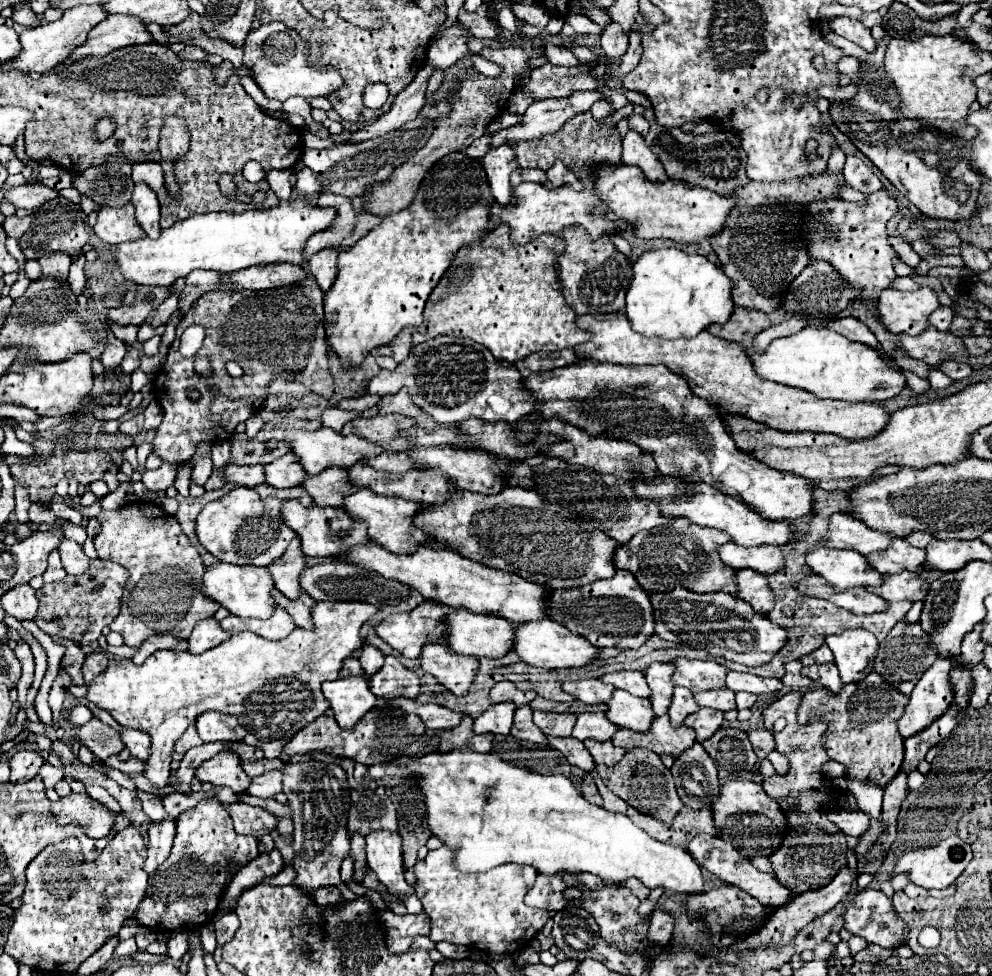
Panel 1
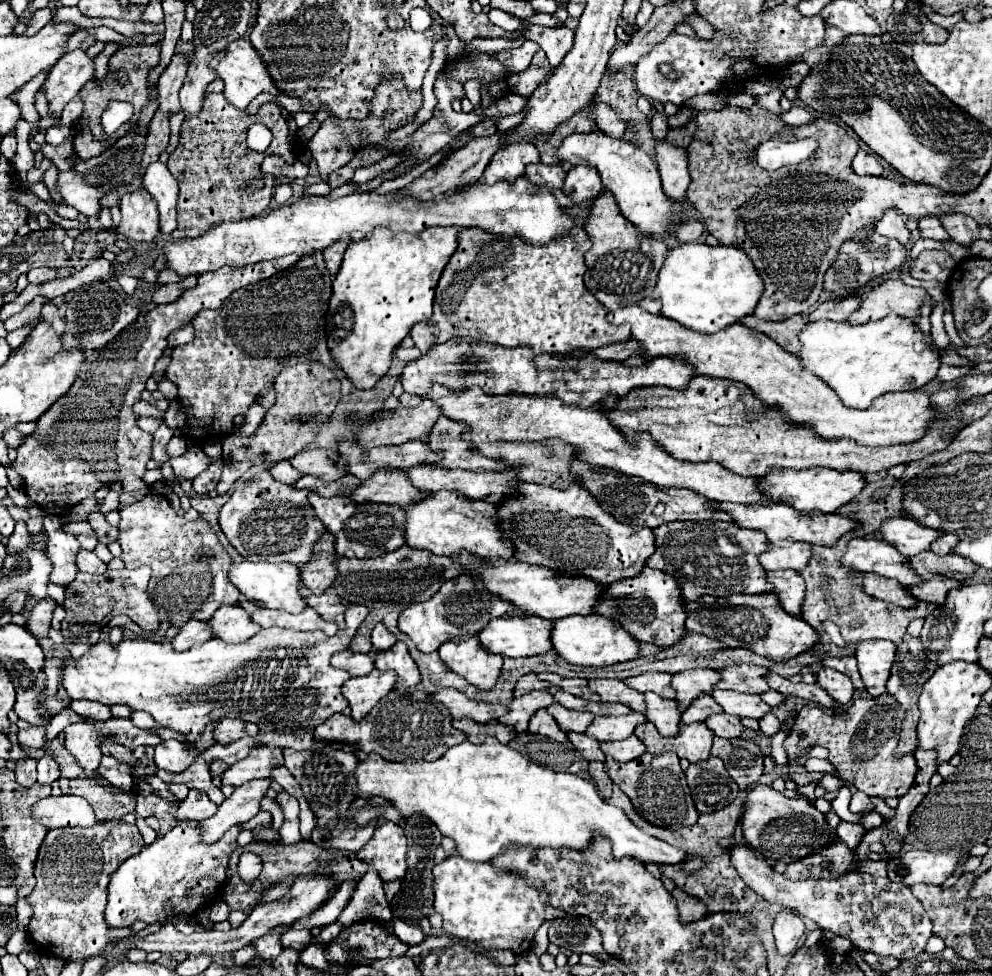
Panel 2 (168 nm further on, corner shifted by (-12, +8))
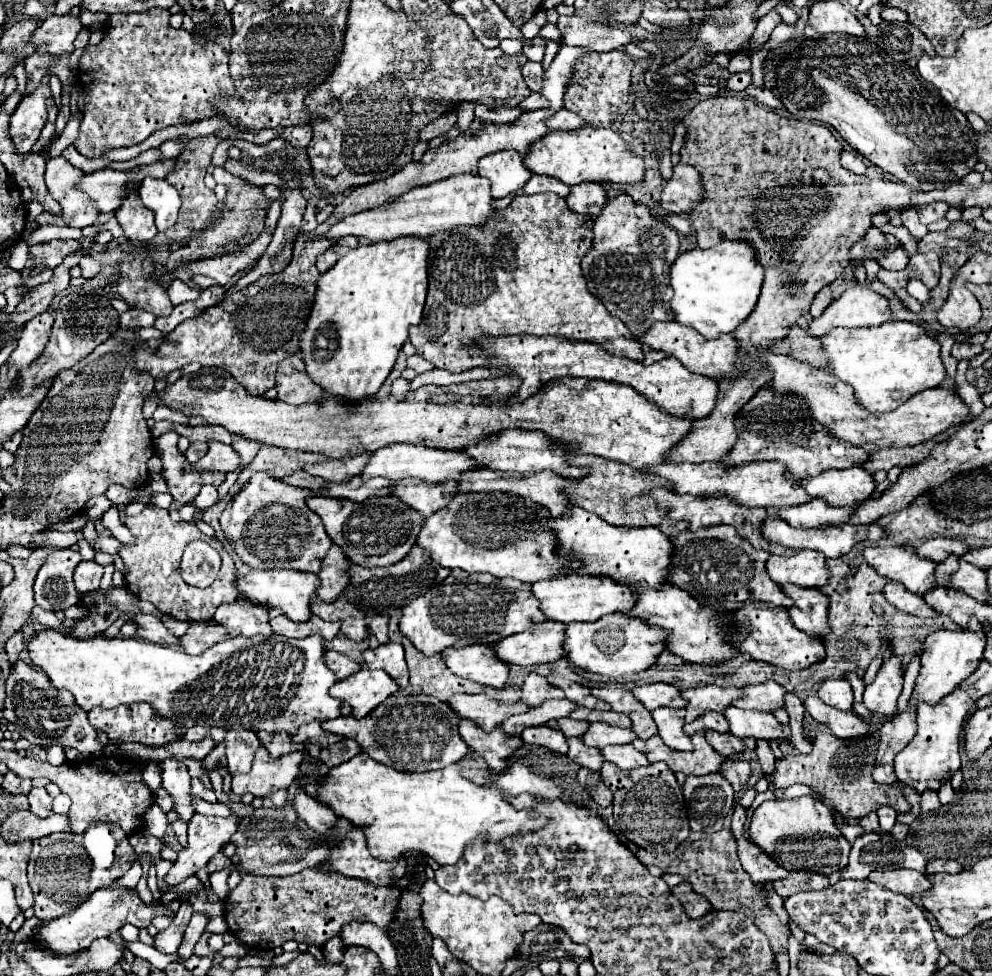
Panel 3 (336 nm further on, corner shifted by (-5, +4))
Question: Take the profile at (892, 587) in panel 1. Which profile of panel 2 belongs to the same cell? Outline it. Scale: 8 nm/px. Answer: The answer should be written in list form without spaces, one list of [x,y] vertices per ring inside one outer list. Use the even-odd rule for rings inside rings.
[[[934,576],[932,580],[924,582],[924,584],[918,584],[918,586],[912,586],[910,592],[922,600],[922,602],[934,602],[934,604],[944,604],[948,592],[952,588],[960,588],[960,582],[956,580],[950,580],[950,578],[944,578],[944,576]]]

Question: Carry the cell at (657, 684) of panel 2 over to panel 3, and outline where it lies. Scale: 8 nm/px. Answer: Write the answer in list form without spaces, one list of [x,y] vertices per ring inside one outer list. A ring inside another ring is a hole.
[[[665,682],[655,684],[643,684],[631,688],[631,694],[645,706],[645,708],[659,708],[659,706],[675,706],[683,708],[683,698],[679,696],[679,688]]]

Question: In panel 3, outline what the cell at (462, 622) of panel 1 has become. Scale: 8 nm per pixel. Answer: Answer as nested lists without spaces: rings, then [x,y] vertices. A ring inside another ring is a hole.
[[[545,620],[541,624],[533,624],[521,634],[511,634],[505,640],[495,642],[491,648],[495,656],[507,664],[533,666],[543,662],[555,662],[565,654],[561,648],[565,628],[565,624]]]

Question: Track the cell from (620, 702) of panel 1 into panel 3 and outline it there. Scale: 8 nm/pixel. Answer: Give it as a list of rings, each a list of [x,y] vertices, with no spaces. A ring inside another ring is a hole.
[[[655,708],[653,712],[657,730],[661,740],[673,748],[673,750],[689,750],[691,740],[689,736],[683,732],[683,724],[685,724],[685,708]]]

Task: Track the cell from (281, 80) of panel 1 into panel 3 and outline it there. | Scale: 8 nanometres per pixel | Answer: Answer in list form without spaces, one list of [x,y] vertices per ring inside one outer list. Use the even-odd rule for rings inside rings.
[[[151,8],[143,14],[111,14],[103,40],[97,46],[89,46],[81,56],[79,84],[83,92],[87,92],[87,104],[79,138],[73,142],[79,154],[99,158],[105,150],[141,144],[155,130],[219,116],[213,102],[223,96],[241,98],[229,74],[229,52],[219,44],[197,46],[185,28],[175,30],[169,26],[169,16],[165,8]]]

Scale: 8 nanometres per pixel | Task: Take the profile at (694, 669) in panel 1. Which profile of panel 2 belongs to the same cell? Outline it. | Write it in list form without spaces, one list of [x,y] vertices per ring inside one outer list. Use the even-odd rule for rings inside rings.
[[[740,664],[740,666],[728,666],[720,670],[722,680],[716,684],[722,690],[734,690],[734,692],[746,692],[746,694],[764,694],[770,690],[766,676],[770,674],[768,668],[754,666],[754,664]]]

